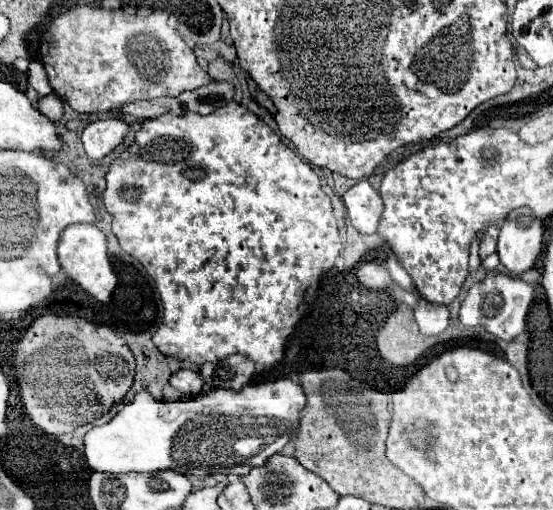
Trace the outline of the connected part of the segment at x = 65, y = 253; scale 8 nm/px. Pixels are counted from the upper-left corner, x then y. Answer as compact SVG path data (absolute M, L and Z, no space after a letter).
M73 224L69 228L65 228L65 232L61 234L59 240L59 262L63 272L75 280L85 292L89 292L95 300L109 304L111 296L115 292L117 286L117 278L115 272L111 268L111 260L109 260L109 252L107 252L107 238L105 234L93 226L93 224Z

